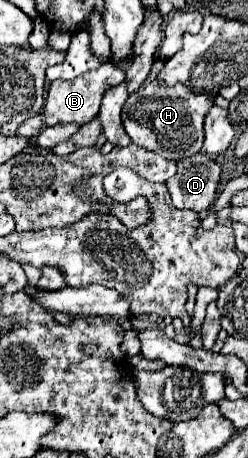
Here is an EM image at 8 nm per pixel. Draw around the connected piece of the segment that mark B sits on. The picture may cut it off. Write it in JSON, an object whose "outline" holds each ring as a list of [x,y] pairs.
{"outline":[[[101,63],[99,69],[93,69],[93,71],[87,71],[85,75],[79,75],[71,81],[53,81],[49,91],[47,91],[47,99],[45,99],[45,105],[43,105],[43,121],[45,125],[57,125],[57,123],[75,123],[75,125],[83,125],[87,121],[91,121],[97,111],[99,111],[99,105],[101,105],[101,97],[103,93],[121,83],[125,79],[125,73],[117,67],[117,65],[111,65],[111,63]]]}

